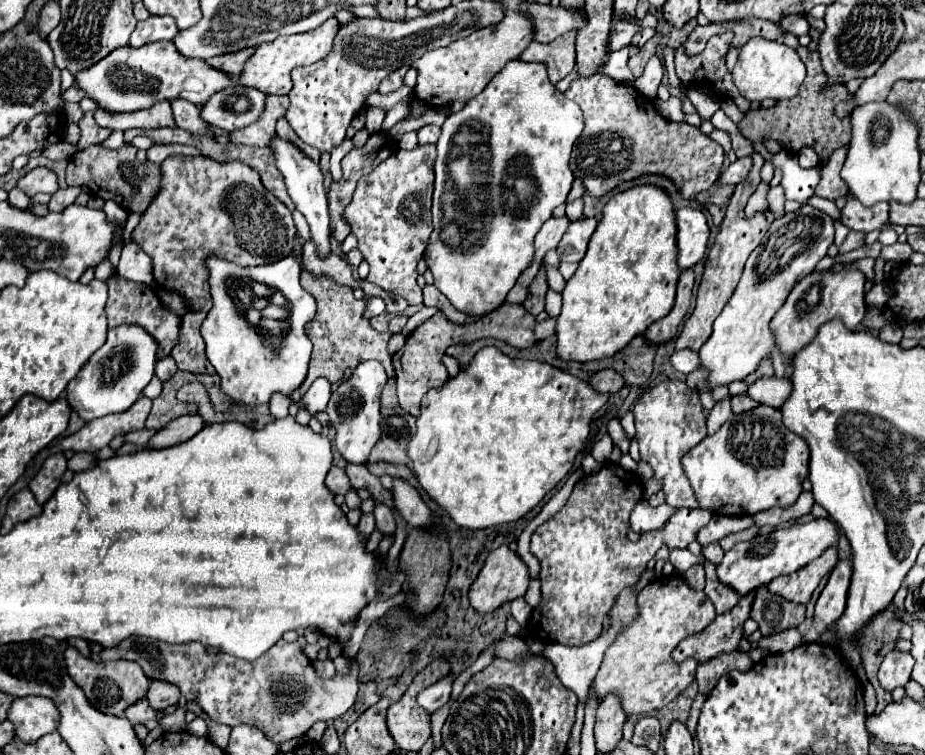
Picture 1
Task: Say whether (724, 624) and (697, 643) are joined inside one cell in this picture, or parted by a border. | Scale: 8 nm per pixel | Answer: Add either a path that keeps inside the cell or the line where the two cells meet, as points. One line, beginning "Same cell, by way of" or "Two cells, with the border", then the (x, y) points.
Same cell, by way of (711, 629)

